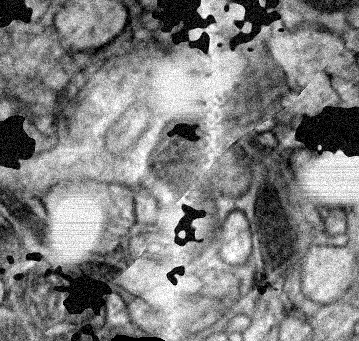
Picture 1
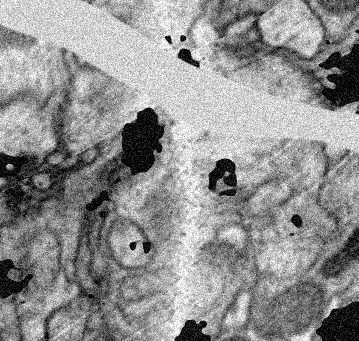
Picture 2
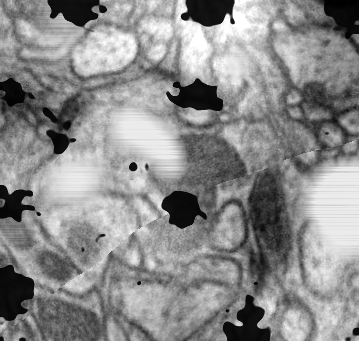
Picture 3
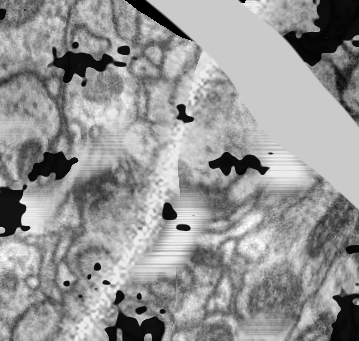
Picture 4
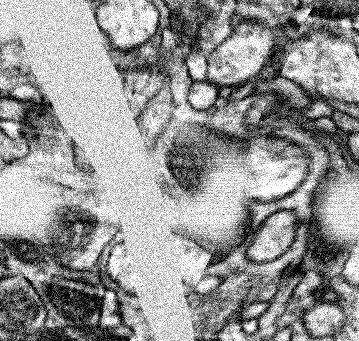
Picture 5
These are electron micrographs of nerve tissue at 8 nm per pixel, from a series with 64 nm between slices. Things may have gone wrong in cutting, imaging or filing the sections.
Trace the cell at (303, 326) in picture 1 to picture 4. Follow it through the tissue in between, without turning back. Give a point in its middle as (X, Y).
(34, 328)

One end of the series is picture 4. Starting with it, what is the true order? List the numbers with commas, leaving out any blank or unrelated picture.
4, 2, 3, 1, 5

